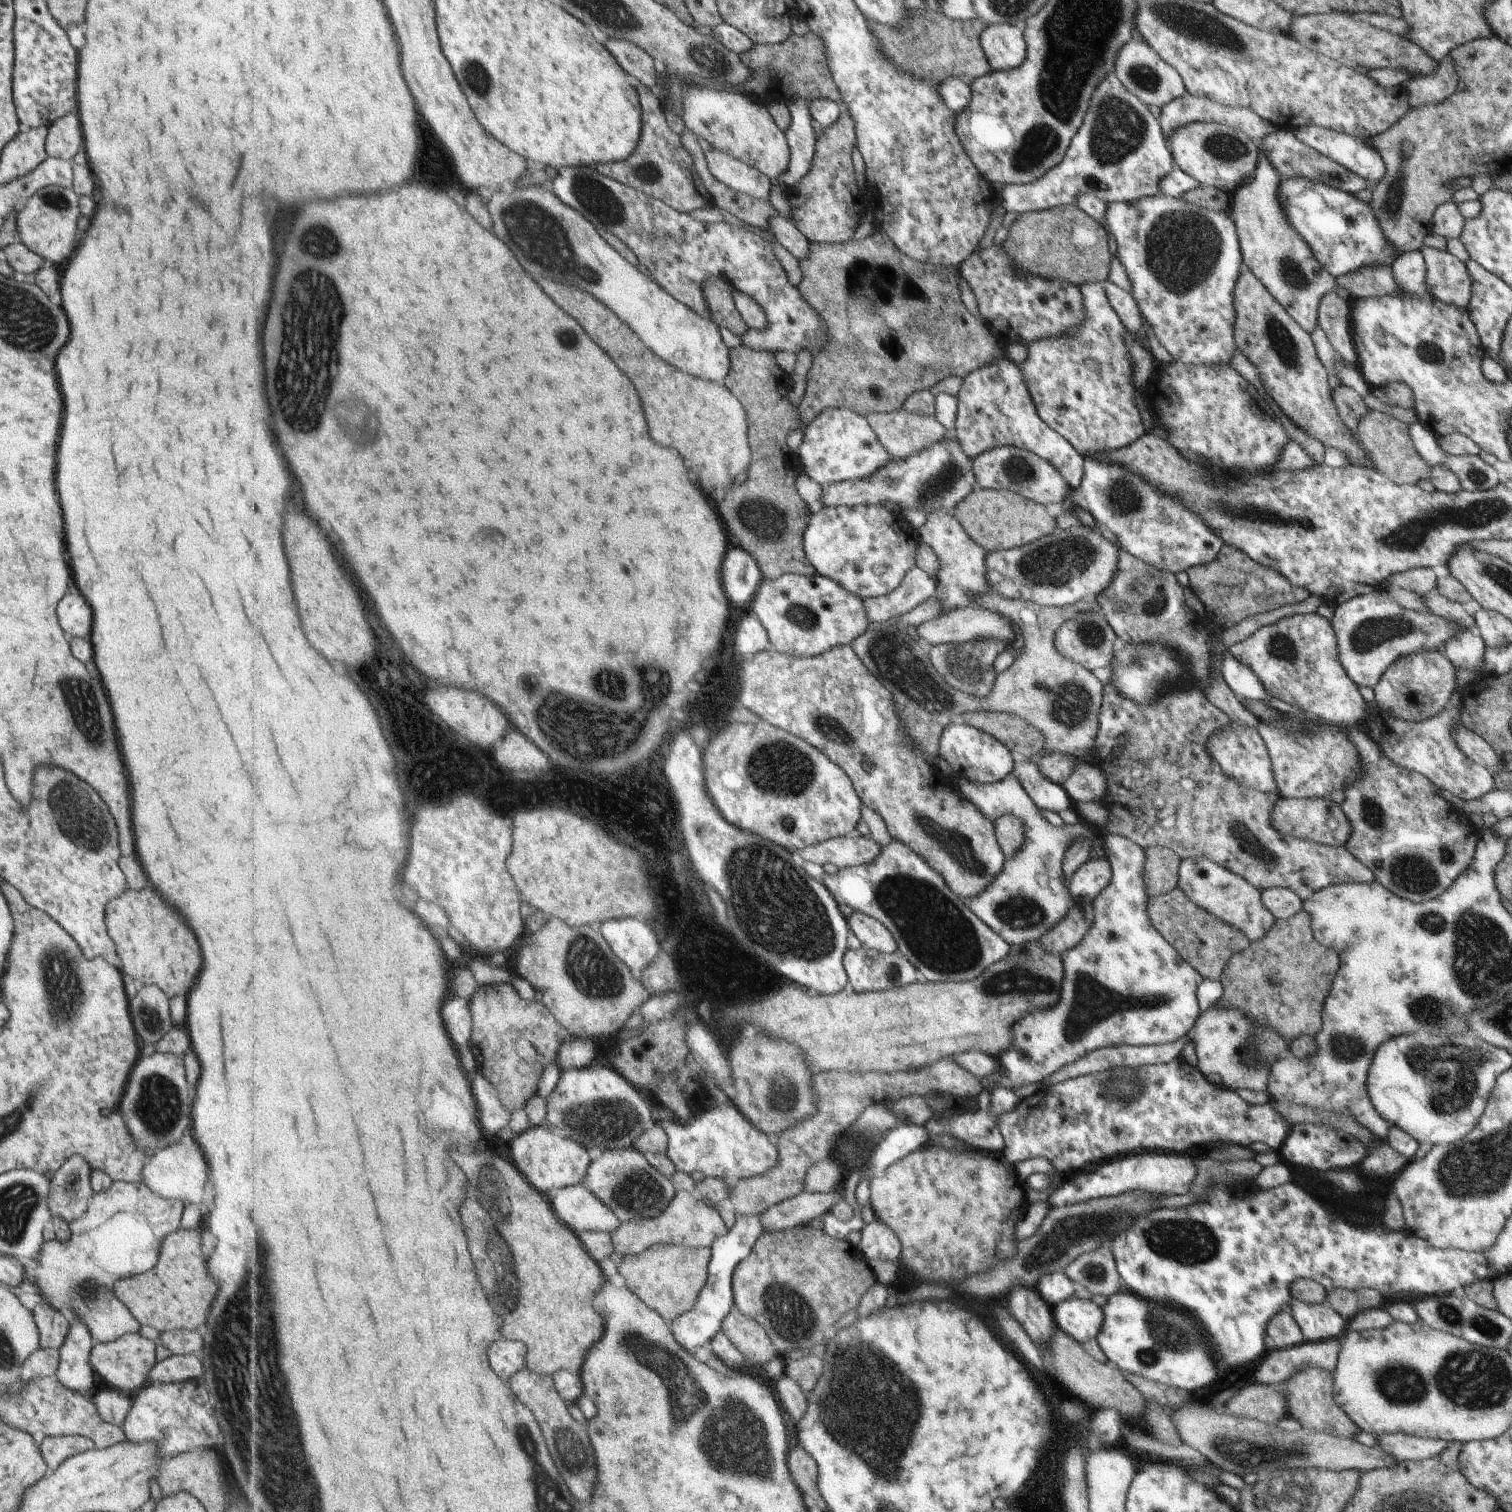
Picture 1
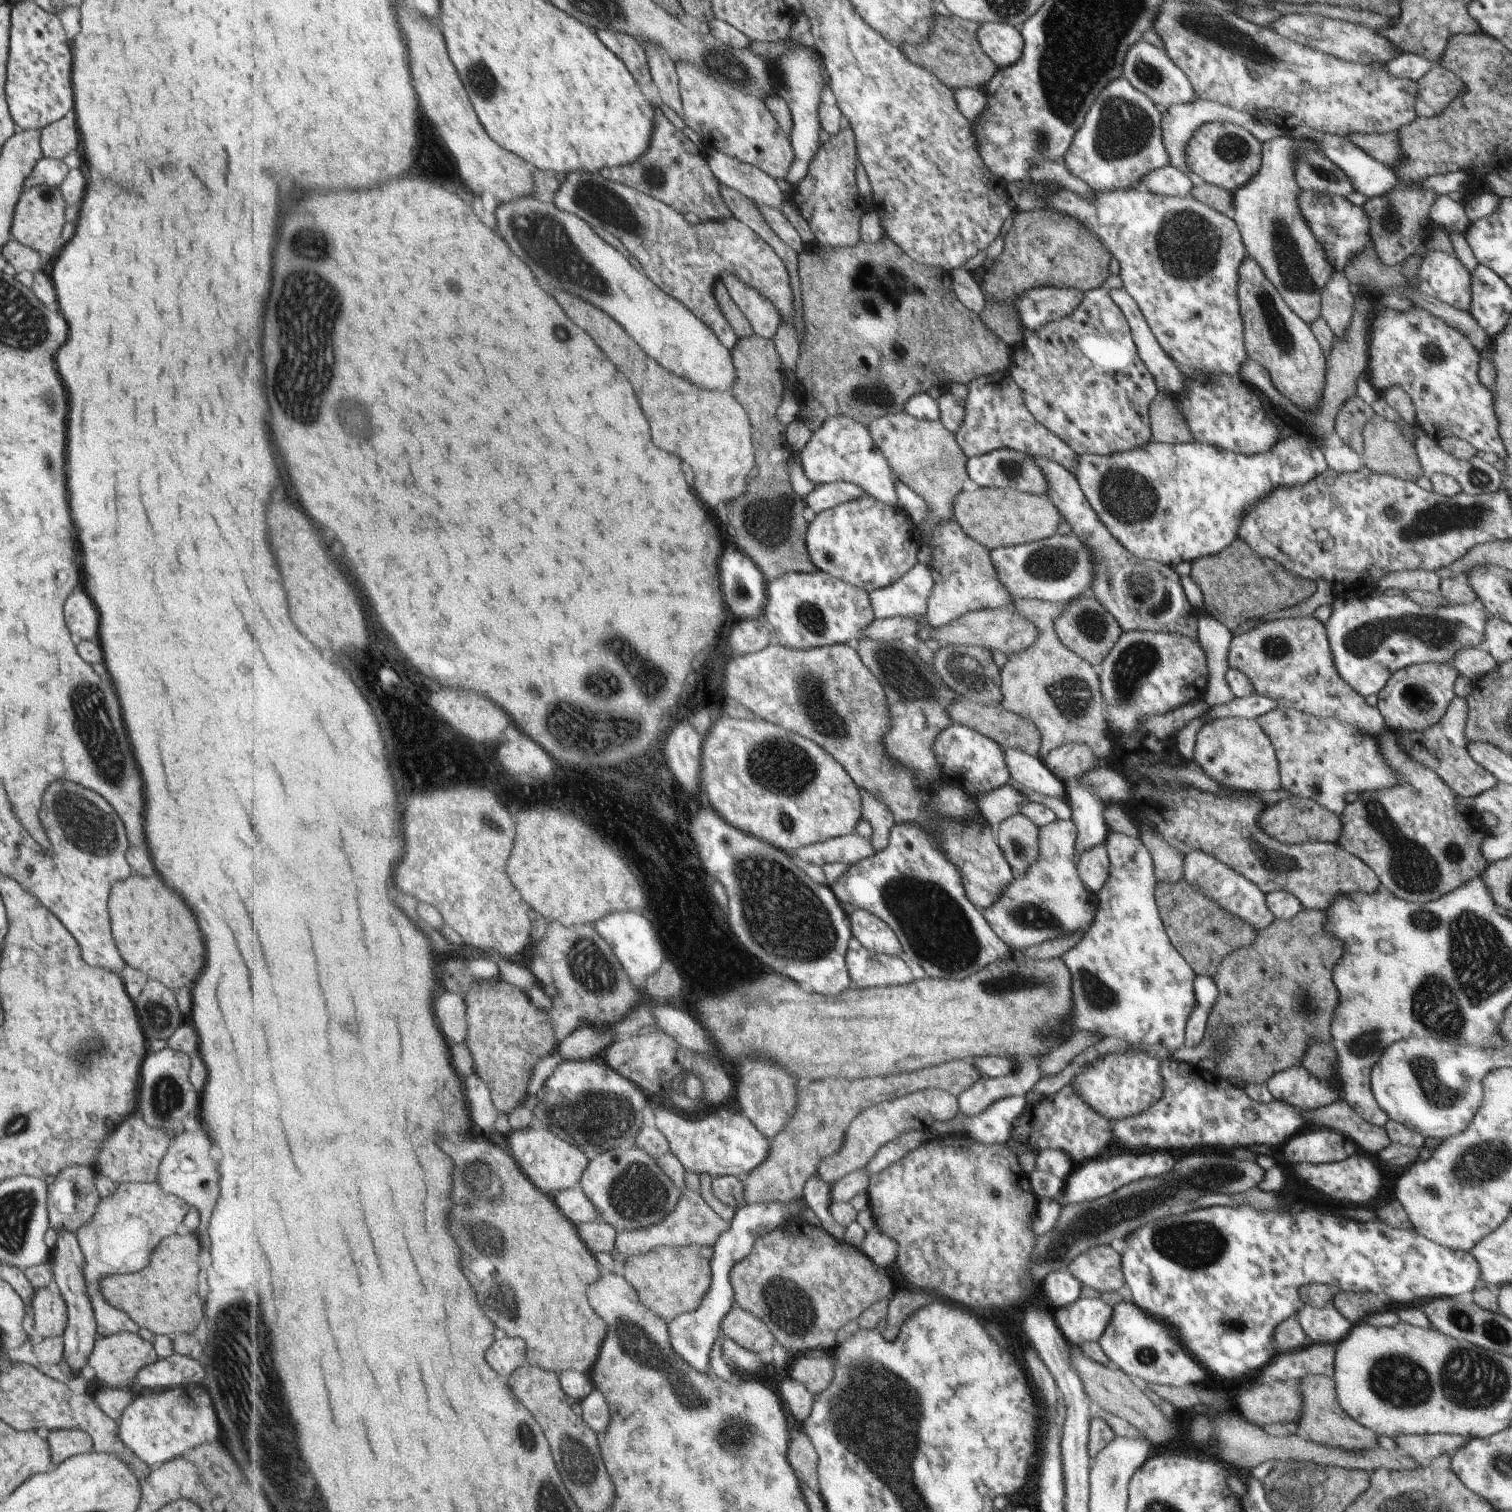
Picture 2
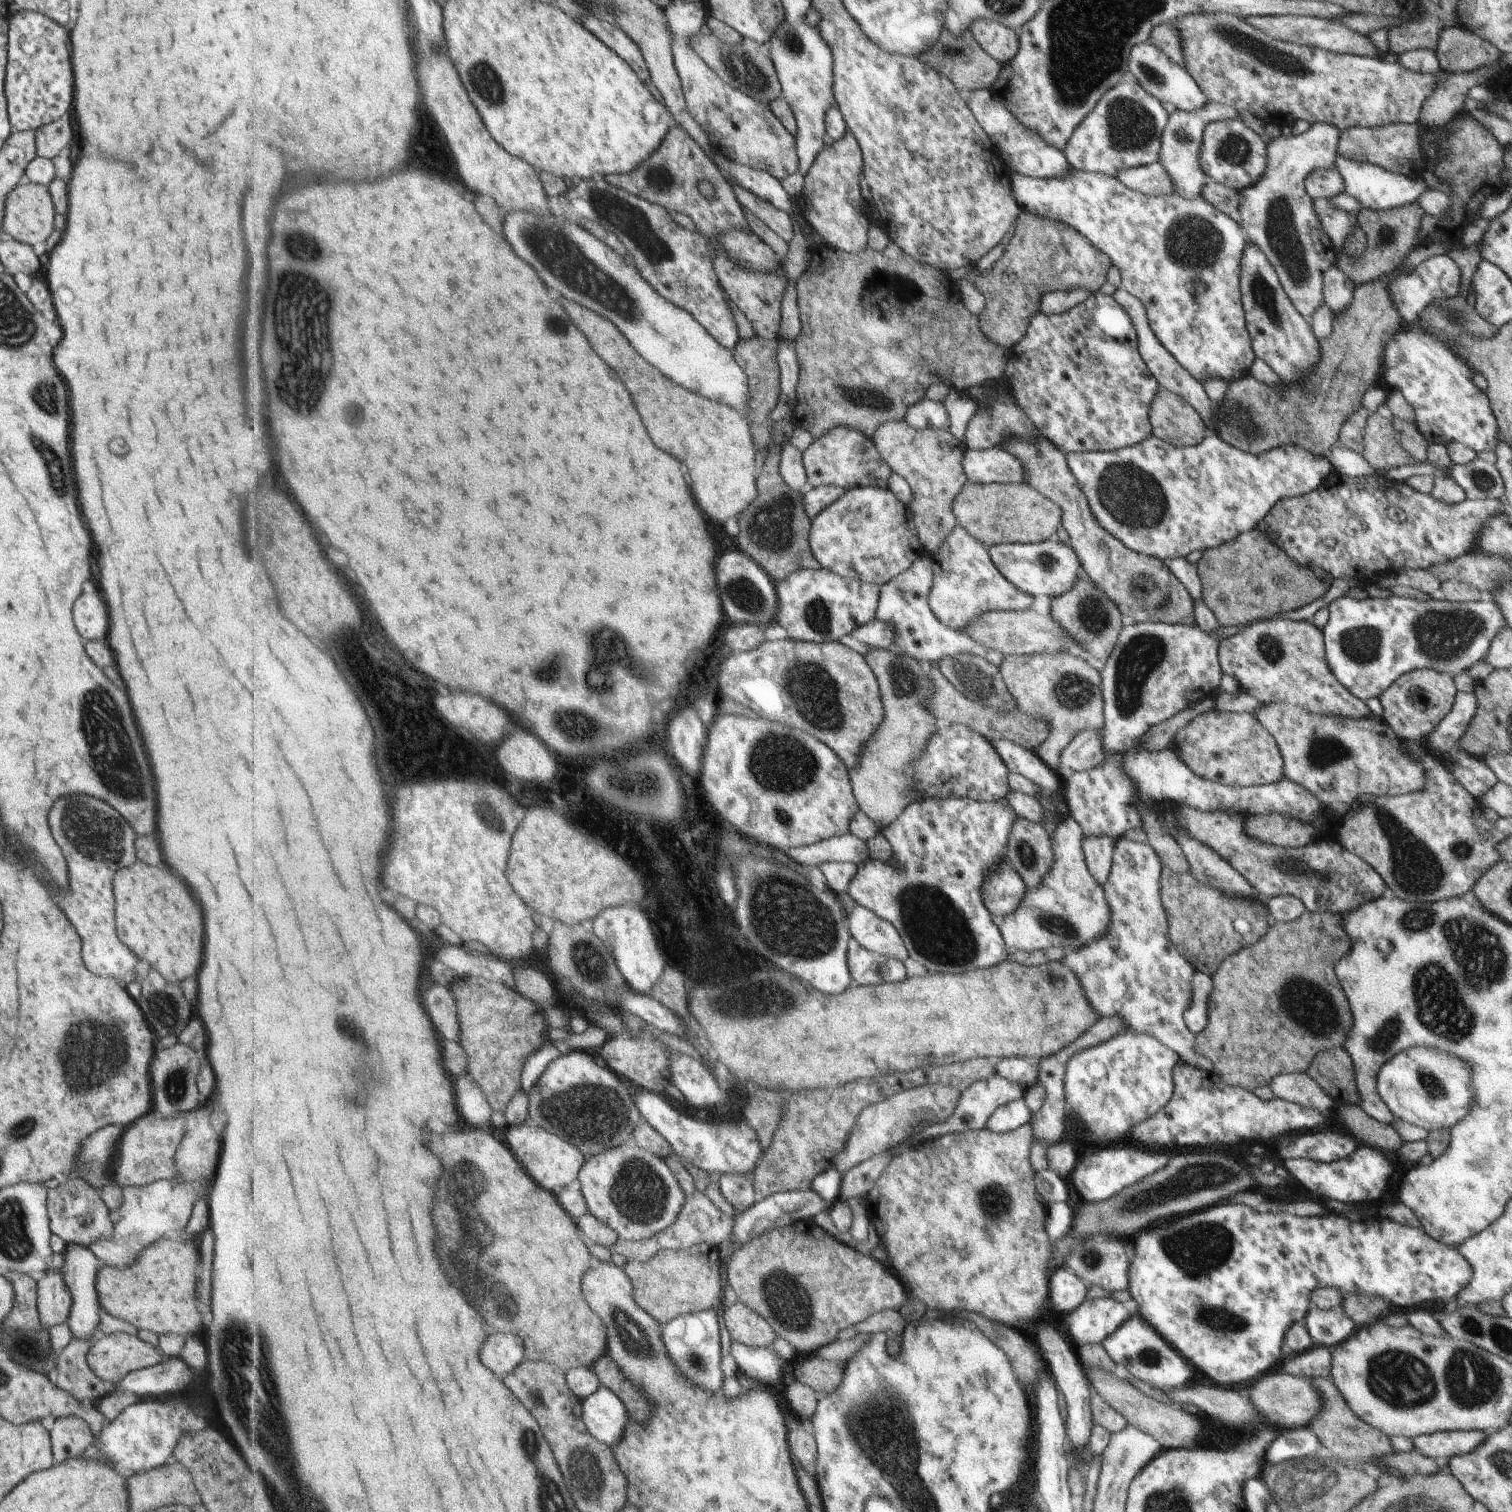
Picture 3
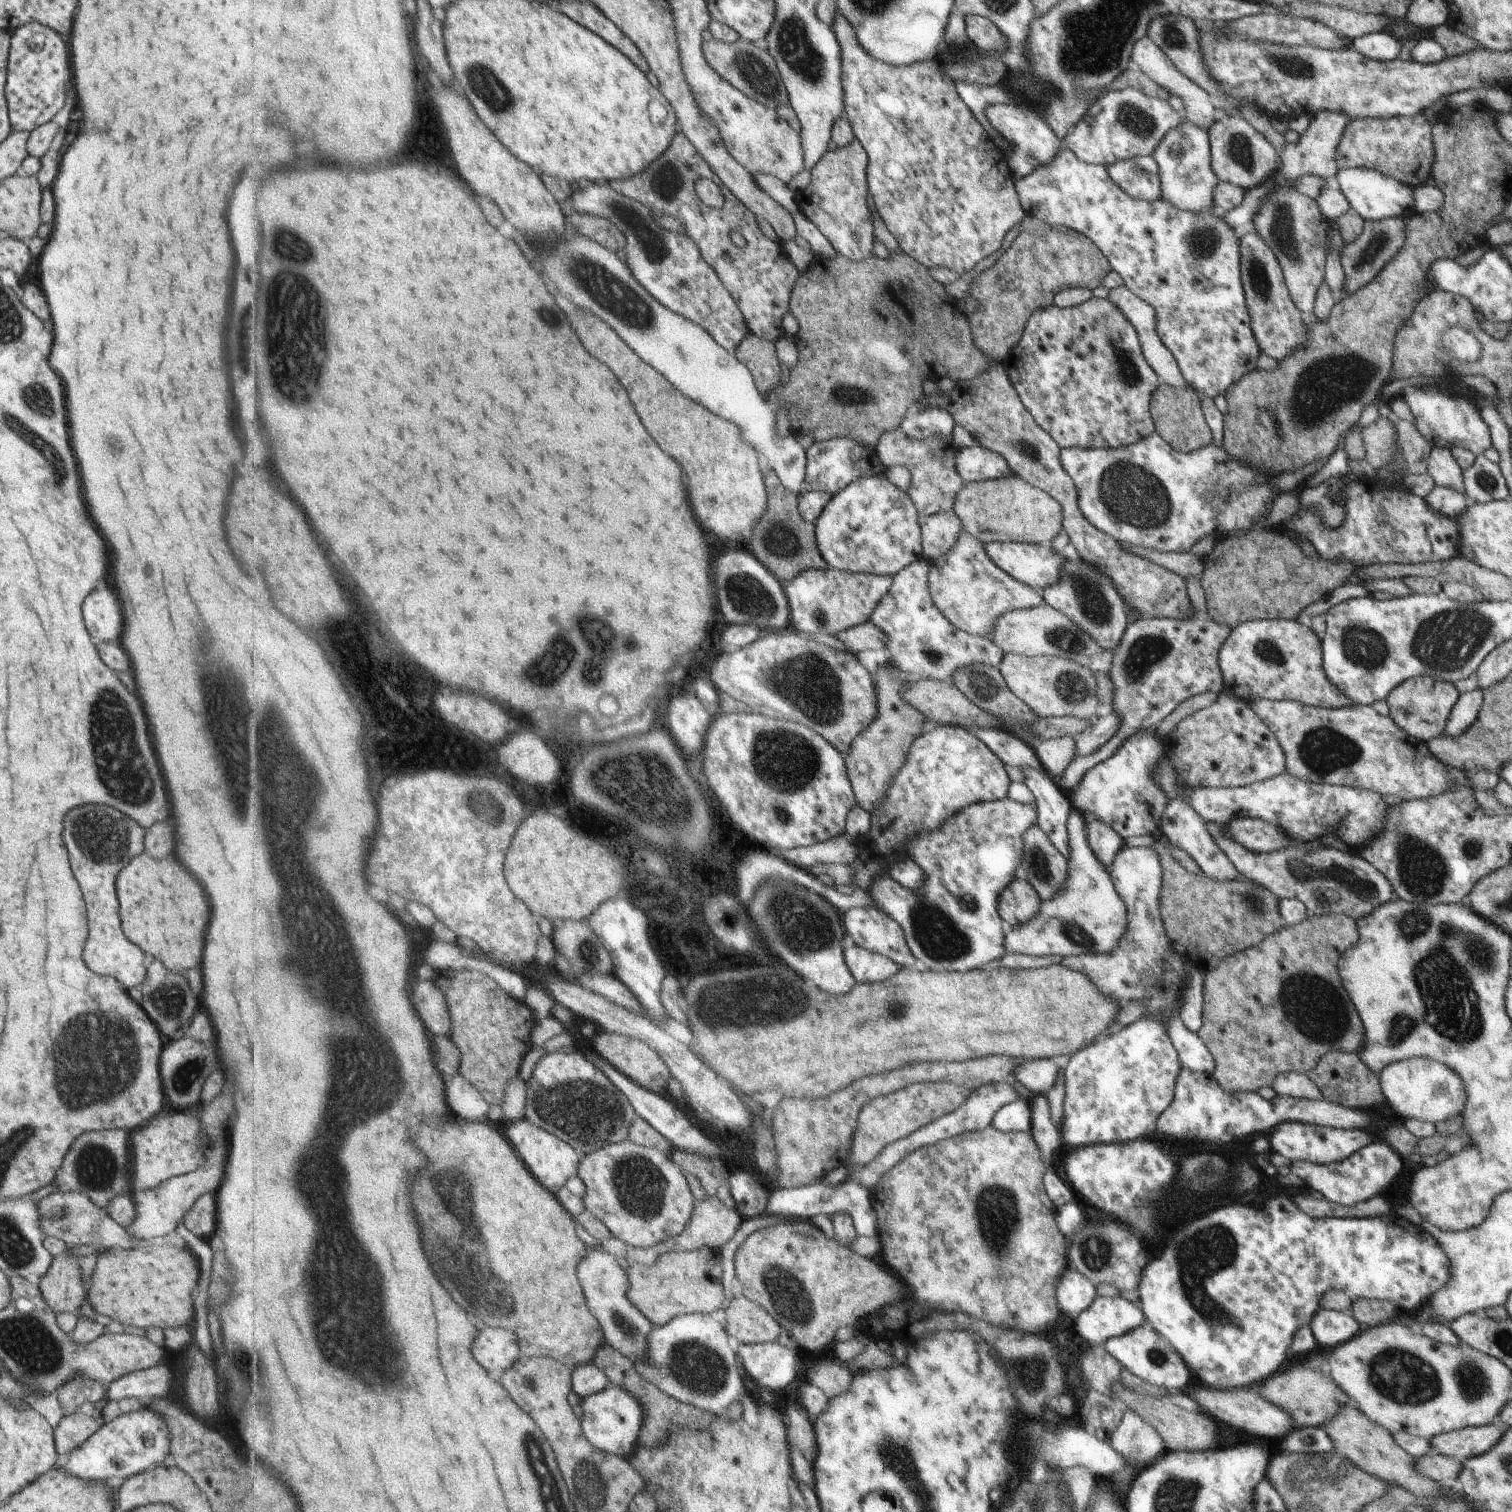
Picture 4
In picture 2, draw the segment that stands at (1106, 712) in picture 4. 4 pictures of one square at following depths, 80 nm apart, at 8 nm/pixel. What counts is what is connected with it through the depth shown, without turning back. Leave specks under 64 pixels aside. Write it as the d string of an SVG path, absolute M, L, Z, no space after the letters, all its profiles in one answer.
M1077 743L1060 746L1043 758L1038 755L1037 758L1063 783L1082 774L1085 775L1097 765L1104 766L1105 762L1093 756L1090 747Z

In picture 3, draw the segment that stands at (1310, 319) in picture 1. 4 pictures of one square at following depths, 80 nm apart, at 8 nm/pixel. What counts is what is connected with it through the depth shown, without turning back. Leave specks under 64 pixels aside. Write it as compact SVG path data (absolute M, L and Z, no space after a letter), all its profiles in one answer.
M1324 122L1309 126L1301 134L1267 141L1267 165L1263 176L1247 189L1238 191L1242 198L1238 219L1247 235L1247 242L1266 256L1284 293L1305 318L1311 318L1322 303L1323 276L1335 264L1337 257L1313 210L1312 198L1304 189L1304 178L1313 169L1334 166L1339 150L1339 131Z

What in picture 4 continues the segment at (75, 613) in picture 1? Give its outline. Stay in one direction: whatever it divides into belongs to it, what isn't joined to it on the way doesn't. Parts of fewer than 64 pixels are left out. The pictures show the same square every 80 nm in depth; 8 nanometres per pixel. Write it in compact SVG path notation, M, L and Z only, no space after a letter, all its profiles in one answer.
M105 580L93 586L93 592L81 606L81 618L87 634L99 642L115 642L121 632L121 614L113 590Z

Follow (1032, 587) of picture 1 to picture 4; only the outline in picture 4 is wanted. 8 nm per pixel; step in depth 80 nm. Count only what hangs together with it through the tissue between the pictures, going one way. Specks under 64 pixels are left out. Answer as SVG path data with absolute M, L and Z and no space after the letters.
M995 541L984 544L984 551L1002 571L1005 571L1005 574L1041 592L1060 581L1060 574L1064 572L1066 562L1065 558L1053 551L1048 544L1000 543Z

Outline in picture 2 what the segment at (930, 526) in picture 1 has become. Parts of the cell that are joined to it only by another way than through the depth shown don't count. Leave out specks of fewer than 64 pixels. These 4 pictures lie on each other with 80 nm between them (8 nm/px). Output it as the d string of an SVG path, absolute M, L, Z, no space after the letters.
M953 516L939 528L933 529L926 542L930 550L929 570L935 577L927 606L927 618L933 628L947 625L969 611L1011 609L1012 602L1016 601L1015 597L999 582L997 570L991 561L991 552L969 538Z

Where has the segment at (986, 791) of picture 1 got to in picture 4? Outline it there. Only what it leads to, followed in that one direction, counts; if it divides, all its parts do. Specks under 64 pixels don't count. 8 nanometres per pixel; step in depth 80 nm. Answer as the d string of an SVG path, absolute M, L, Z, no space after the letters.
M1071 808L1066 820L1068 838L1068 857L1066 858L1066 875L1060 889L1051 898L1040 900L1039 912L1024 925L1009 926L1001 924L1003 947L1008 954L1026 954L1031 956L1053 955L1061 958L1078 954L1111 953L1119 945L1119 938L1127 932L1129 910L1121 900L1113 884L1111 872L1100 862L1097 854L1091 850L1087 838L1087 824L1079 811Z

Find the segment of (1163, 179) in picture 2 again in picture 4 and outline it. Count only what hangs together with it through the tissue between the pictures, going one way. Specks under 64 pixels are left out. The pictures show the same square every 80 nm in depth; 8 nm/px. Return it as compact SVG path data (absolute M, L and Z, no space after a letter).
M1151 156L1125 158L1105 168L1109 178L1130 197L1144 201L1161 198L1159 167Z

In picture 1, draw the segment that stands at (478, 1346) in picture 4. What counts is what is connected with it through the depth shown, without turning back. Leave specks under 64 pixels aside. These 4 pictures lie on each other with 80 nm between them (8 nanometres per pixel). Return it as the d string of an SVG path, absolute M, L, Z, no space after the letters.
M497 1340L493 1350L489 1352L489 1360L493 1370L501 1374L501 1378L509 1378L525 1366L527 1346L517 1340Z

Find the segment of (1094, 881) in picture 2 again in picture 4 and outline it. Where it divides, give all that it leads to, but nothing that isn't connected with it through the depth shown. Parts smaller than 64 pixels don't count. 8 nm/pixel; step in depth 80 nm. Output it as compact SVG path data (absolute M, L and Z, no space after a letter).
M1087 813L1083 819L1087 824L1087 838L1091 850L1097 854L1100 862L1109 868L1115 853L1127 841L1122 839L1116 832L1113 832L1111 828L1105 826L1104 823L1095 820L1092 814Z

